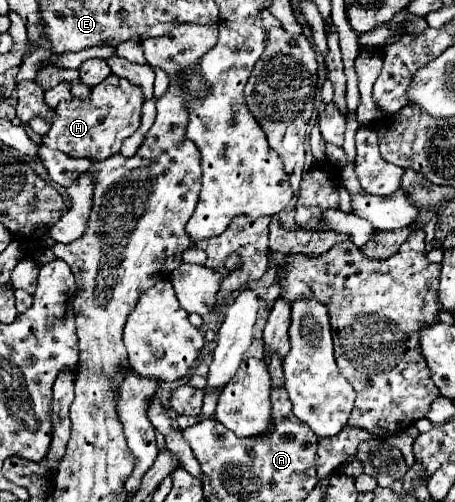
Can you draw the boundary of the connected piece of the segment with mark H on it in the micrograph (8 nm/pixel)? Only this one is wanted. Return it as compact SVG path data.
M115 74L107 76L99 86L91 88L87 100L67 100L57 108L57 120L51 124L51 130L43 136L43 144L61 150L75 158L103 160L113 152L119 152L121 142L139 128L141 120L141 92L137 86Z

